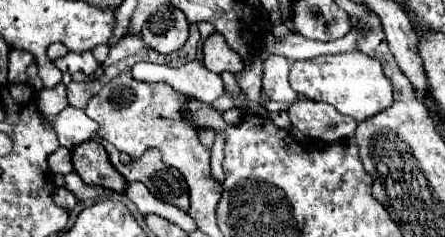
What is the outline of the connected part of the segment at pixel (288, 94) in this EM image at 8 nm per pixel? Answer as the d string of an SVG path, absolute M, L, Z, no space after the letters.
M269 55L263 61L263 89L271 101L293 103L297 99L297 93L291 89L287 81L287 73L289 73L289 59Z

